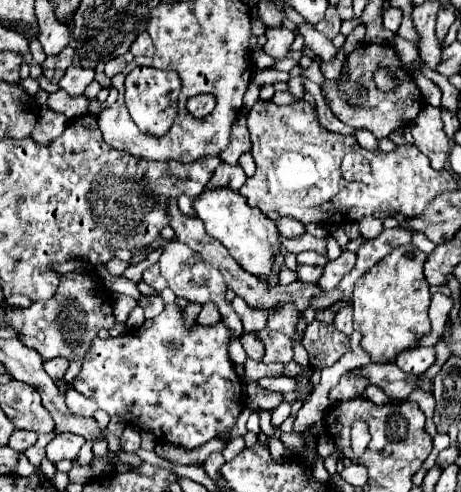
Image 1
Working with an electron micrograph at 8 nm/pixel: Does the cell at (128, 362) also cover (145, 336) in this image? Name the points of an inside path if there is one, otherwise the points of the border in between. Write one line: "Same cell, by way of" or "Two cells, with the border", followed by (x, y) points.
Same cell, by way of (141, 358)

